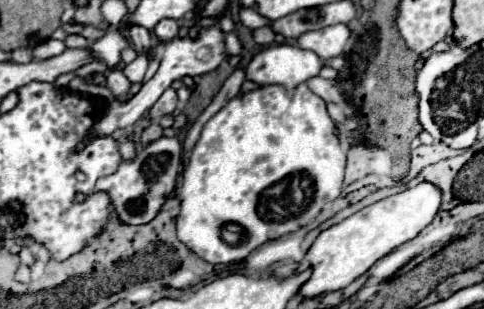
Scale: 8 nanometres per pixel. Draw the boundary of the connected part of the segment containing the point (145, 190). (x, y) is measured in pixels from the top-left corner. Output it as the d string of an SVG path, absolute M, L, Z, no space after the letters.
M161 136L149 142L141 152L137 152L131 162L121 160L115 174L99 180L99 188L95 188L95 192L105 192L109 196L109 202L117 212L121 224L129 226L149 224L159 214L161 206L167 202L167 196L175 190L179 166L181 166L179 140Z

